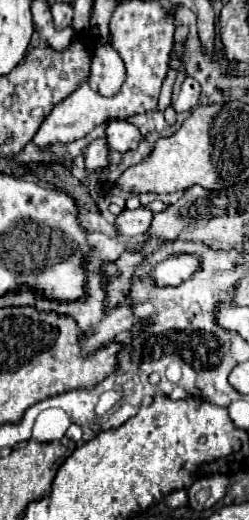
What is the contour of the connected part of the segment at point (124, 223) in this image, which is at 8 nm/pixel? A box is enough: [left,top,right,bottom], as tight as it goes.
[115,206,153,236]

